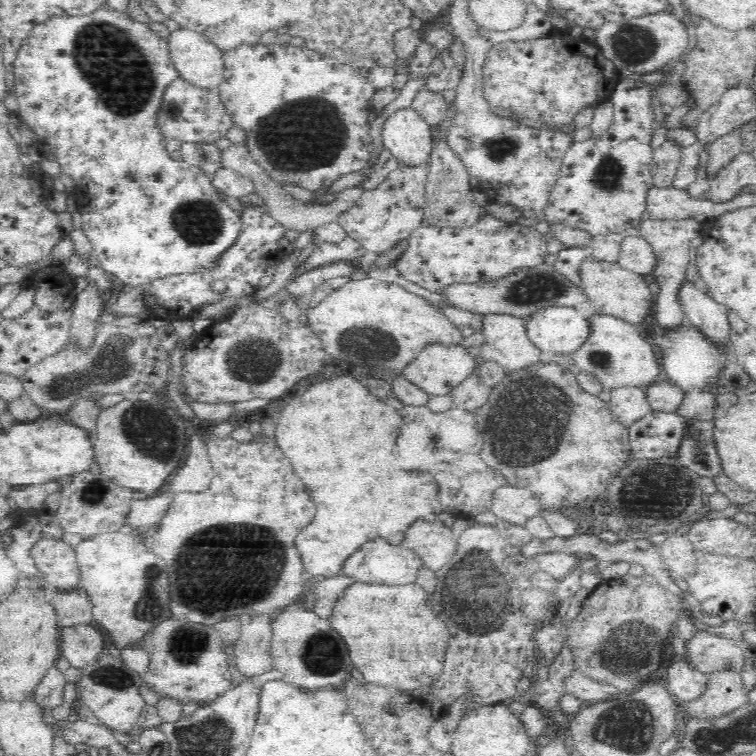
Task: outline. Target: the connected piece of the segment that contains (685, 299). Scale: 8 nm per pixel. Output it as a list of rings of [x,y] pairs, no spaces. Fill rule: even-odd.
[[[685,275],[678,283],[676,303],[683,311],[683,320],[688,324],[698,326],[711,338],[729,339],[729,311],[712,300],[692,275]]]

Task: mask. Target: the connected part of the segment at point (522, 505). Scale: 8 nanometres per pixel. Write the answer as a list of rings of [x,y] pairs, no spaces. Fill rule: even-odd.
[[[506,484],[506,486],[498,486],[494,490],[492,510],[496,512],[495,515],[498,519],[502,518],[502,520],[508,520],[508,522],[520,524],[538,510],[536,502],[533,497],[530,498],[530,494],[524,488],[514,488],[514,486]]]

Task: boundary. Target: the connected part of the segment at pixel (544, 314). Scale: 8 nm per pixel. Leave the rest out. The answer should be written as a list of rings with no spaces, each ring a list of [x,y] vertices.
[[[548,307],[525,319],[524,335],[548,356],[570,358],[588,336],[588,320],[572,307]]]

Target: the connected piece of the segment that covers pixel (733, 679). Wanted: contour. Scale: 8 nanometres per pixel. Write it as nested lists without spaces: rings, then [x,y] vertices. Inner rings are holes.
[[[734,670],[706,671],[703,677],[703,692],[682,704],[689,714],[700,718],[726,714],[747,702],[749,688]]]

